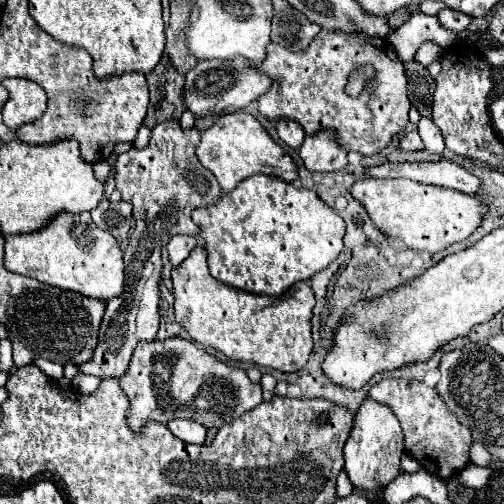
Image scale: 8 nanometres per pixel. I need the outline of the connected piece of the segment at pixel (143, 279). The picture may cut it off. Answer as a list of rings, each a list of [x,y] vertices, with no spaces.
[[[164,120],[152,128],[152,140],[146,148],[132,148],[116,160],[116,190],[120,190],[124,202],[134,206],[136,230],[124,250],[124,294],[108,302],[94,358],[92,362],[80,366],[84,374],[102,378],[122,376],[136,344],[156,338],[160,318],[158,302],[162,284],[162,248],[174,234],[198,236],[200,226],[192,222],[192,210],[212,206],[222,198],[222,188],[214,174],[206,170],[194,154],[200,144],[200,134],[202,132],[198,128],[184,130],[178,120]]]

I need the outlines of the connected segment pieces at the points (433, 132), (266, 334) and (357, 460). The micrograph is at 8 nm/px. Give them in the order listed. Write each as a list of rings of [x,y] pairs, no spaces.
[[[420,118],[418,122],[418,132],[420,138],[424,142],[424,146],[432,152],[432,154],[442,154],[444,152],[444,138],[440,134],[440,128],[432,122],[432,118]]]
[[[198,244],[196,250],[192,250],[192,254],[178,268],[172,270],[176,322],[192,336],[192,340],[200,342],[202,346],[210,346],[232,360],[254,362],[258,366],[268,366],[280,372],[298,372],[308,362],[308,356],[312,352],[312,308],[316,304],[316,298],[308,282],[296,282],[294,286],[290,286],[290,290],[276,298],[260,296],[232,288],[212,278],[206,266],[206,258],[208,254],[204,246]]]
[[[364,398],[362,406],[354,414],[352,432],[344,444],[344,470],[354,486],[364,490],[376,490],[386,486],[400,472],[400,456],[404,454],[404,436],[400,430],[400,422],[392,414],[390,406],[382,406],[380,402],[372,402],[372,398]]]

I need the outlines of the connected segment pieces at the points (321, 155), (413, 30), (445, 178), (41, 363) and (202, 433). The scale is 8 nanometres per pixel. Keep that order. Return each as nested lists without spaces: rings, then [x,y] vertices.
[[[320,130],[318,134],[306,136],[300,146],[300,158],[312,172],[334,172],[348,164],[348,152],[334,140],[332,130]]]
[[[416,12],[408,22],[404,22],[398,30],[394,30],[394,38],[396,40],[388,42],[394,46],[398,58],[406,64],[414,60],[416,50],[424,42],[434,42],[442,48],[448,48],[450,42],[454,40],[454,34],[444,30],[436,16],[426,16],[422,12]]]
[[[440,160],[440,162],[408,162],[408,164],[384,164],[368,170],[374,178],[410,178],[420,184],[442,186],[450,190],[458,190],[464,194],[478,194],[482,188],[482,180],[468,172],[464,166]]]
[[[38,358],[38,360],[34,362],[34,364],[53,380],[60,380],[61,378],[63,378],[64,366],[62,366],[61,364],[56,364],[43,358]]]
[[[172,420],[166,426],[176,438],[188,444],[204,444],[206,440],[206,428],[194,420]]]

